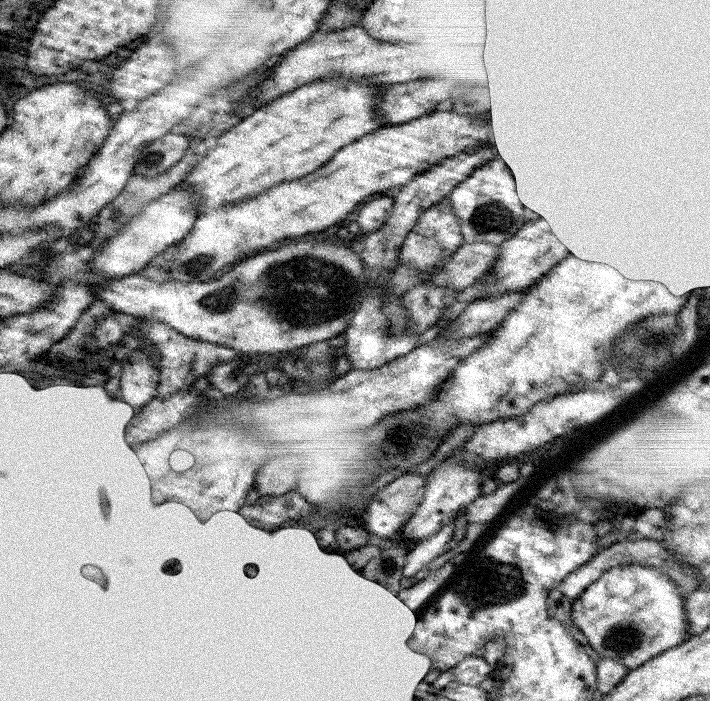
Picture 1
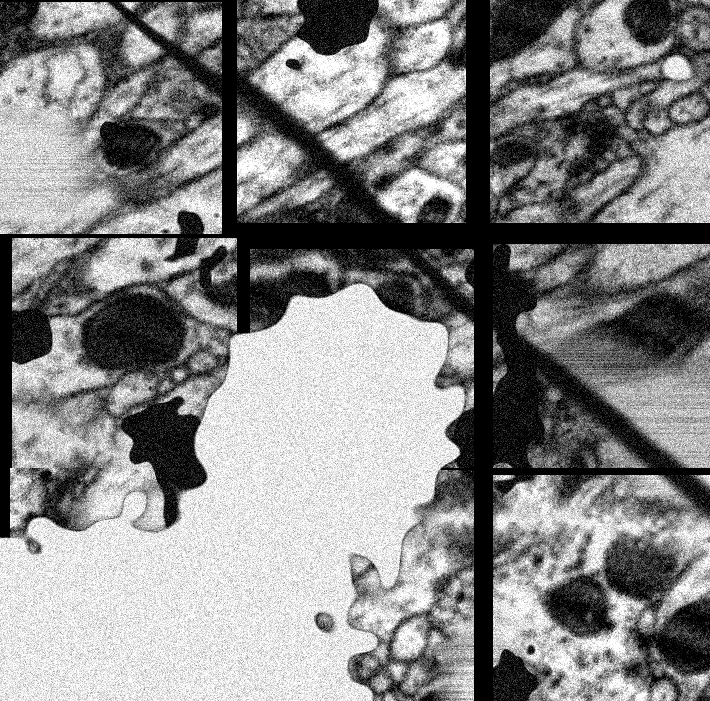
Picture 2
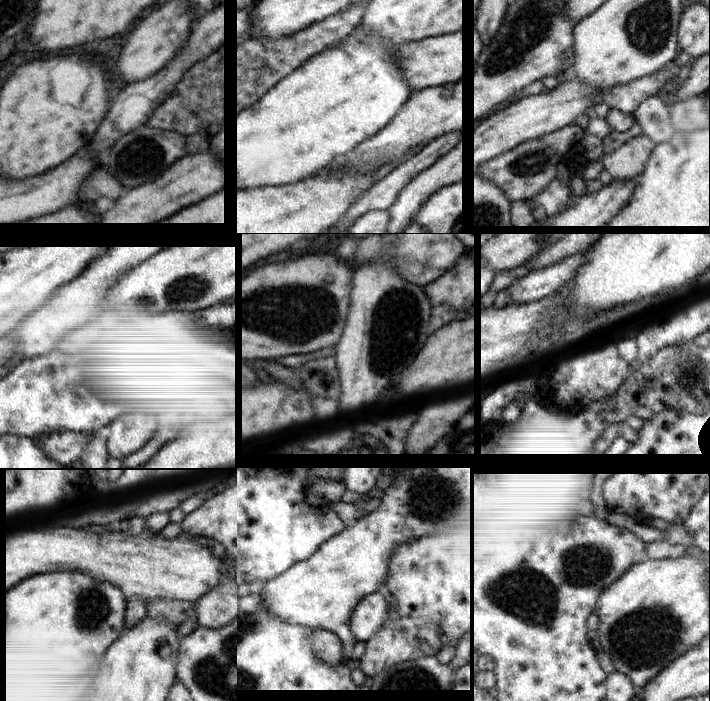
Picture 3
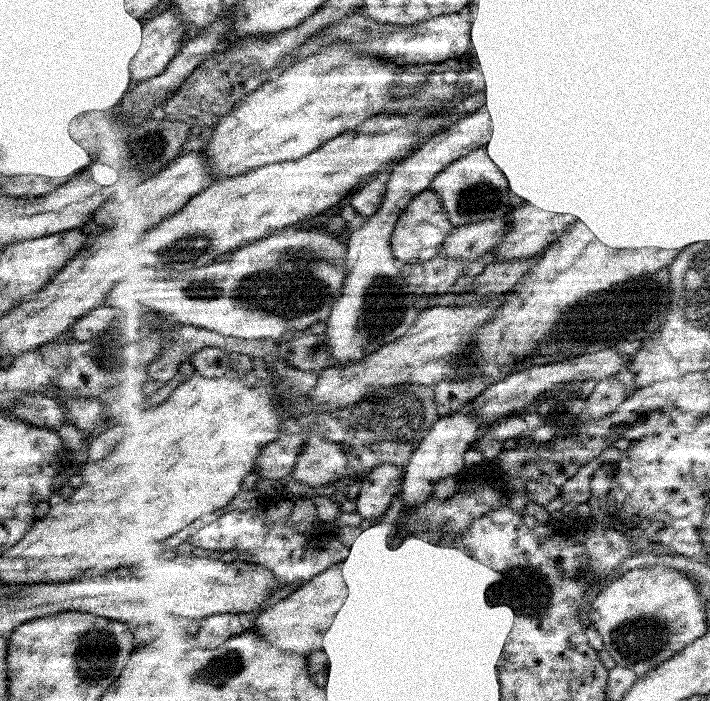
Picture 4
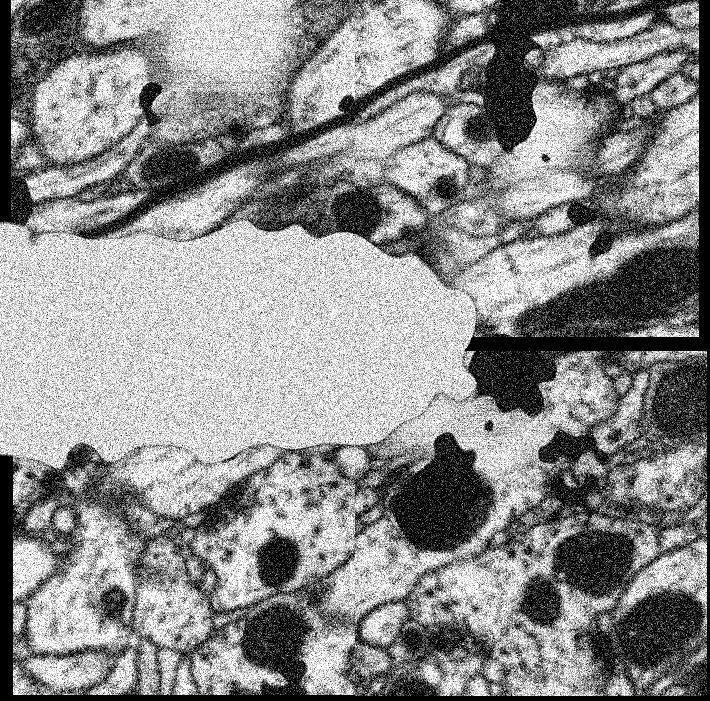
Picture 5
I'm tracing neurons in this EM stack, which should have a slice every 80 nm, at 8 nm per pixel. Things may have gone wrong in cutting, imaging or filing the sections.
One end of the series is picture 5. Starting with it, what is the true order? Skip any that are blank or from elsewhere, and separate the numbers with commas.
5, 2, 3, 4, 1

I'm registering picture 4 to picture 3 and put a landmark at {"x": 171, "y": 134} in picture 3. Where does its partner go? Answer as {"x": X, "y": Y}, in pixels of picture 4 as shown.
{"x": 179, "y": 126}

